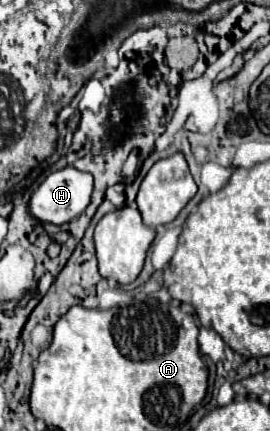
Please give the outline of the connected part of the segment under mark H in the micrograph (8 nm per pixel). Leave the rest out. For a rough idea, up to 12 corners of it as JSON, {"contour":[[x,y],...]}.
{"contour":[[73,166],[49,174],[27,210],[61,226],[87,208],[91,174]]}

